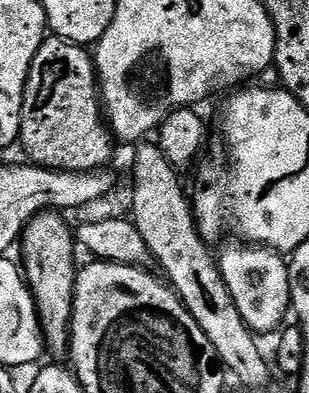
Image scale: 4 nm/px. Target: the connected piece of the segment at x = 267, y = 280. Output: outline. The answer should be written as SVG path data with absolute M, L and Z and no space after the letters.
M240 243L219 253L219 266L222 278L239 307L239 315L252 329L254 334L269 333L272 329L282 328L281 320L291 313L291 283L286 258L271 249L256 243Z

